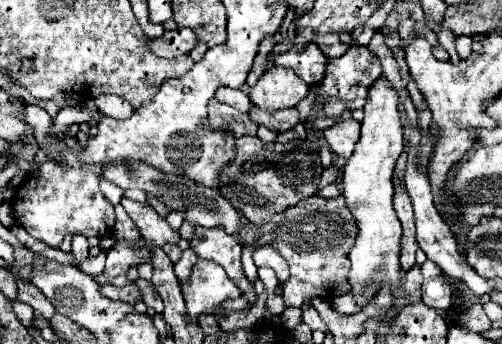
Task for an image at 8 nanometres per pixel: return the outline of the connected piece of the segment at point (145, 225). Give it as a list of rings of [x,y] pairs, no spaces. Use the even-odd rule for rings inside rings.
[[[123,198],[121,200],[125,212],[133,218],[133,222],[137,224],[139,228],[139,234],[141,238],[147,242],[147,244],[155,244],[155,246],[163,246],[167,242],[173,242],[177,244],[179,242],[179,232],[173,230],[165,218],[161,218],[151,206],[143,206],[139,202],[133,202],[129,198]]]

